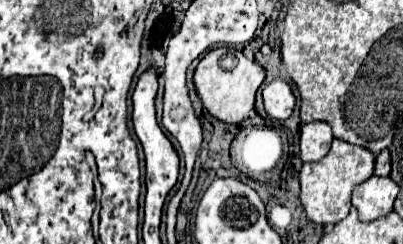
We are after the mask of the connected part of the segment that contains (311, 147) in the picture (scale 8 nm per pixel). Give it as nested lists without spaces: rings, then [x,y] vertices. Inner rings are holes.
[[[311,122],[303,124],[301,128],[301,160],[303,162],[317,162],[327,156],[333,142],[333,132],[327,122]]]

